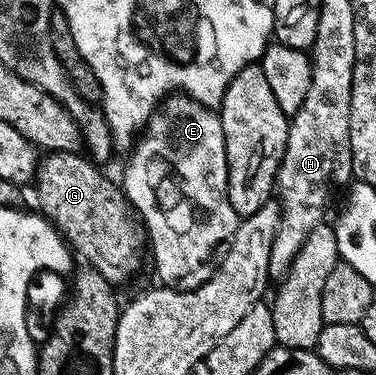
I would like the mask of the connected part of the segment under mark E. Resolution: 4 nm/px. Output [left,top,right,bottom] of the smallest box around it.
[123,95,239,291]

